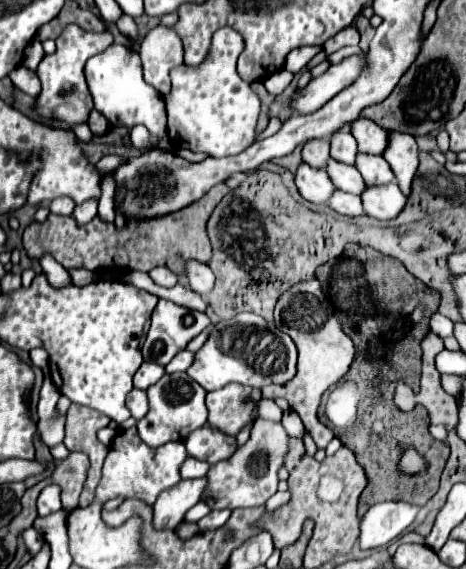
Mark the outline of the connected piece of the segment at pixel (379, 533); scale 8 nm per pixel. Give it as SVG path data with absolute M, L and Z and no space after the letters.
M384 501L372 505L360 521L360 549L386 547L414 521L420 507L406 501Z

